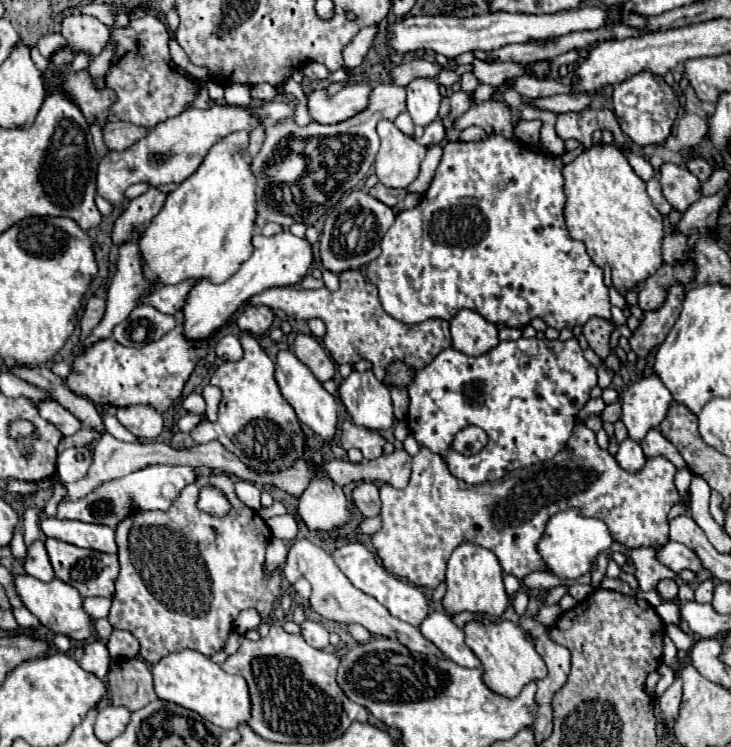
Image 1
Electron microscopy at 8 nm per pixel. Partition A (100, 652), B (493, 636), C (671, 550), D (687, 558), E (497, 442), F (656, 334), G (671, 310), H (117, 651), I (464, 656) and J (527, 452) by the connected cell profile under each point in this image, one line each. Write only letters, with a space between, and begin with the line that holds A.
A
B
C D
E J
F G
H
I

